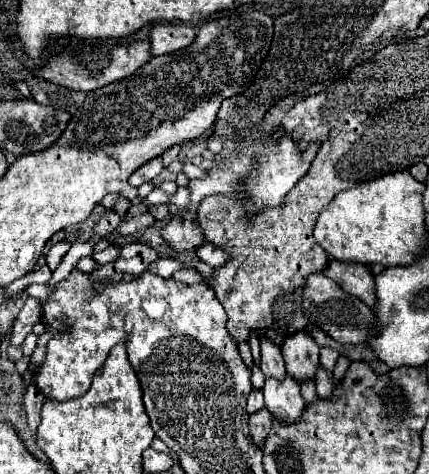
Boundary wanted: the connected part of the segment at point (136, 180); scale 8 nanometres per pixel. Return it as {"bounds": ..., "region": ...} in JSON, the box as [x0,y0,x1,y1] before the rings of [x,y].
{"bounds":[129,157,163,187],"region":[[[161,157],[145,163],[145,167],[139,167],[139,169],[129,177],[131,187],[139,187],[139,185],[143,185],[143,183],[147,183],[147,181],[153,181],[153,179],[161,173],[161,169],[163,169]]]}

